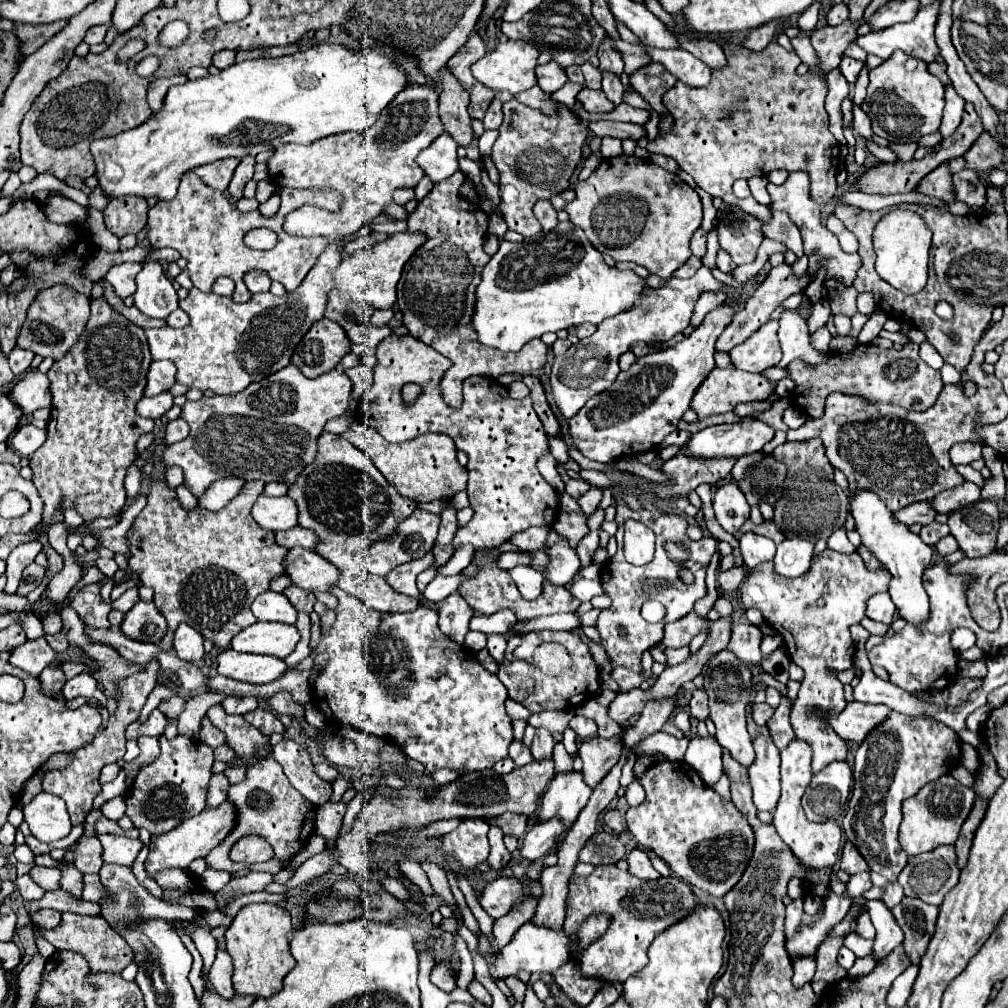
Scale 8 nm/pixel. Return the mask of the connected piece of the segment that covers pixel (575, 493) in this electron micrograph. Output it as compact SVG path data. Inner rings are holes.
M570 479L570 481L566 481L566 493L570 495L570 497L574 497L574 499L578 499L586 489L590 489L592 485L588 483L588 481L584 481L584 479Z

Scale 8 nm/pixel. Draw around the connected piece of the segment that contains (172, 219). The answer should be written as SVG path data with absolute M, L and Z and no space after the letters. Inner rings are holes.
M188 171L182 177L176 199L170 201L170 203L156 203L148 211L148 223L146 223L148 241L154 249L156 247L172 247L172 249L180 251L180 255L188 261L186 269L190 273L190 279L192 279L194 287L198 287L200 291L208 293L214 279L220 277L220 275L226 275L236 283L234 301L246 303L248 301L248 289L246 289L242 277L248 269L264 269L274 281L280 281L286 287L286 291L294 291L304 281L308 271L316 265L320 253L328 247L328 239L326 237L292 237L292 235L286 235L282 231L284 215L290 209L300 207L302 203L314 203L314 205L320 205L324 209L338 211L344 197L330 187L326 187L326 189L282 187L280 197L282 197L282 205L280 205L280 209L274 217L264 217L258 209L250 211L250 213L240 213L234 207L234 203L230 201L226 191L218 191L218 189L208 187L206 183L202 183L202 179L198 179L198 175L194 171ZM252 227L270 227L272 231L276 231L278 233L276 247L270 249L270 251L254 251L254 249L248 249L248 247L240 247L244 233L250 231Z

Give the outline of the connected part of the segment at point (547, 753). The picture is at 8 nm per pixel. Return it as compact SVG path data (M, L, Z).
M538 729L534 743L530 747L534 761L544 761L544 759L552 759L552 749L554 749L554 739L550 735L550 731L546 729Z

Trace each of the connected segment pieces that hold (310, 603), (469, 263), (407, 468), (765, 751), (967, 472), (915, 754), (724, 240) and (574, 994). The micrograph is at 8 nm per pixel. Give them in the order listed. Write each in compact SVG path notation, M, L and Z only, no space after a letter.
M290 585L290 587L284 591L284 595L288 597L288 601L290 601L298 611L304 611L304 613L312 613L312 611L314 611L314 603L316 603L314 593L310 593L310 597L308 597L306 591L298 589L296 585Z
M456 171L444 183L418 203L418 209L408 217L408 231L426 235L426 243L408 259L398 281L398 307L404 315L404 325L410 335L432 345L438 353L446 355L454 365L440 381L440 391L450 407L462 405L462 381L470 375L498 377L502 373L520 373L542 369L546 365L548 347L540 339L532 339L516 353L502 353L494 347L480 345L470 331L470 315L474 313L474 289L480 283L482 267L490 261L490 255L482 249L488 231L488 215L478 203L466 201L460 195L460 187L466 181L462 171Z
M354 421L350 425L350 431L342 433L342 437L358 449L362 449L374 461L374 465L386 477L386 481L394 485L402 497L408 497L416 503L426 503L434 499L450 499L458 491L466 491L468 473L458 463L454 441L448 435L428 433L404 443L388 443L380 433L366 427L366 423Z
M758 733L752 741L756 759L748 767L754 805L760 811L774 811L780 795L780 751L770 735Z
M958 465L958 467L956 467L956 471L958 471L966 481L978 481L978 485L982 487L984 477L980 475L980 471L974 471L970 465Z
M890 711L888 717L876 725L856 751L854 763L854 791L848 801L842 829L866 859L870 871L884 875L890 885L884 887L884 903L892 909L904 891L896 883L898 873L906 867L908 855L898 843L898 825L902 821L900 801L916 795L926 783L950 773L960 759L960 737L944 723L920 715L910 717Z
M724 205L718 211L718 239L720 247L732 255L736 265L746 265L756 259L756 251L764 239L760 221L744 213L736 205Z
M570 959L566 967L558 971L558 975L554 975L554 981L578 1007L586 1007L594 999L598 989L604 985L596 979L582 979L582 975L578 975L578 965L574 959Z

